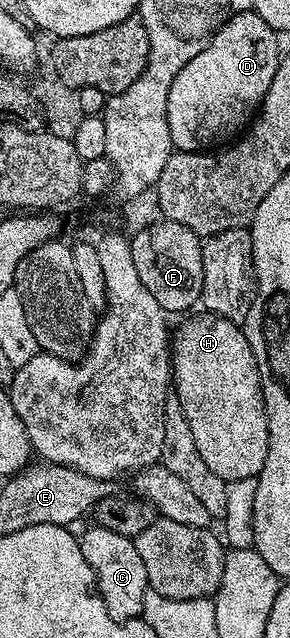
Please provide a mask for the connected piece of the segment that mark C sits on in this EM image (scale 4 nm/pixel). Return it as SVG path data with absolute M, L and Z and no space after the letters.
M90 524L85 531L80 531L79 541L83 560L91 564L95 572L97 590L101 593L103 604L107 604L107 612L116 622L132 622L141 618L143 600L149 591L147 568L139 556L139 548L134 539L119 536L119 532L111 532L111 528L103 528Z

